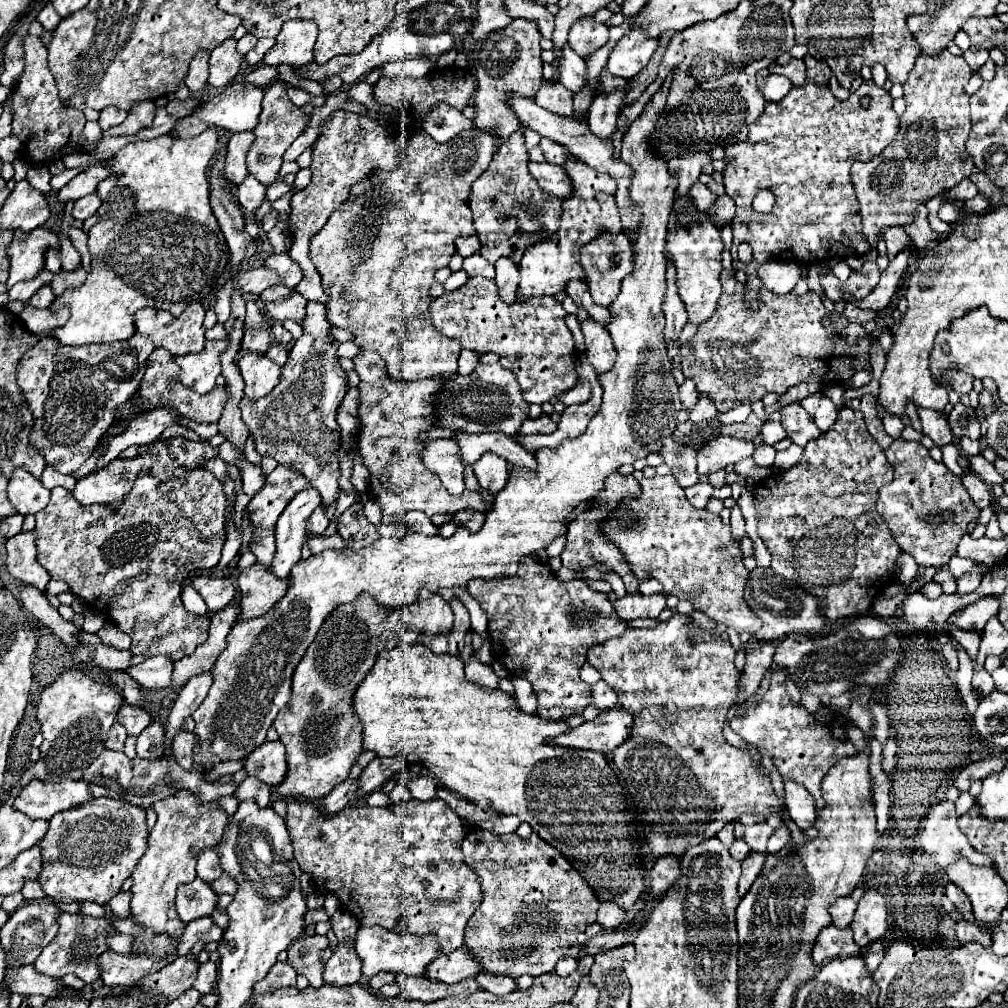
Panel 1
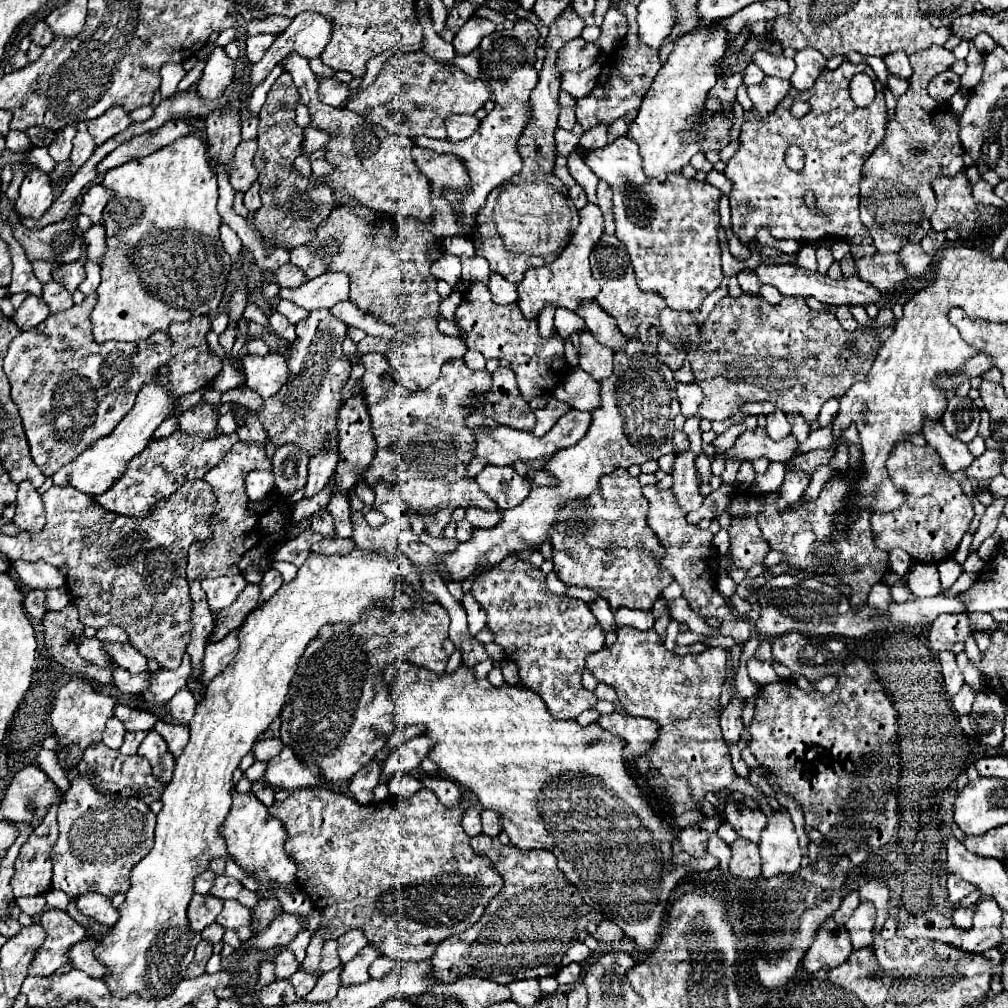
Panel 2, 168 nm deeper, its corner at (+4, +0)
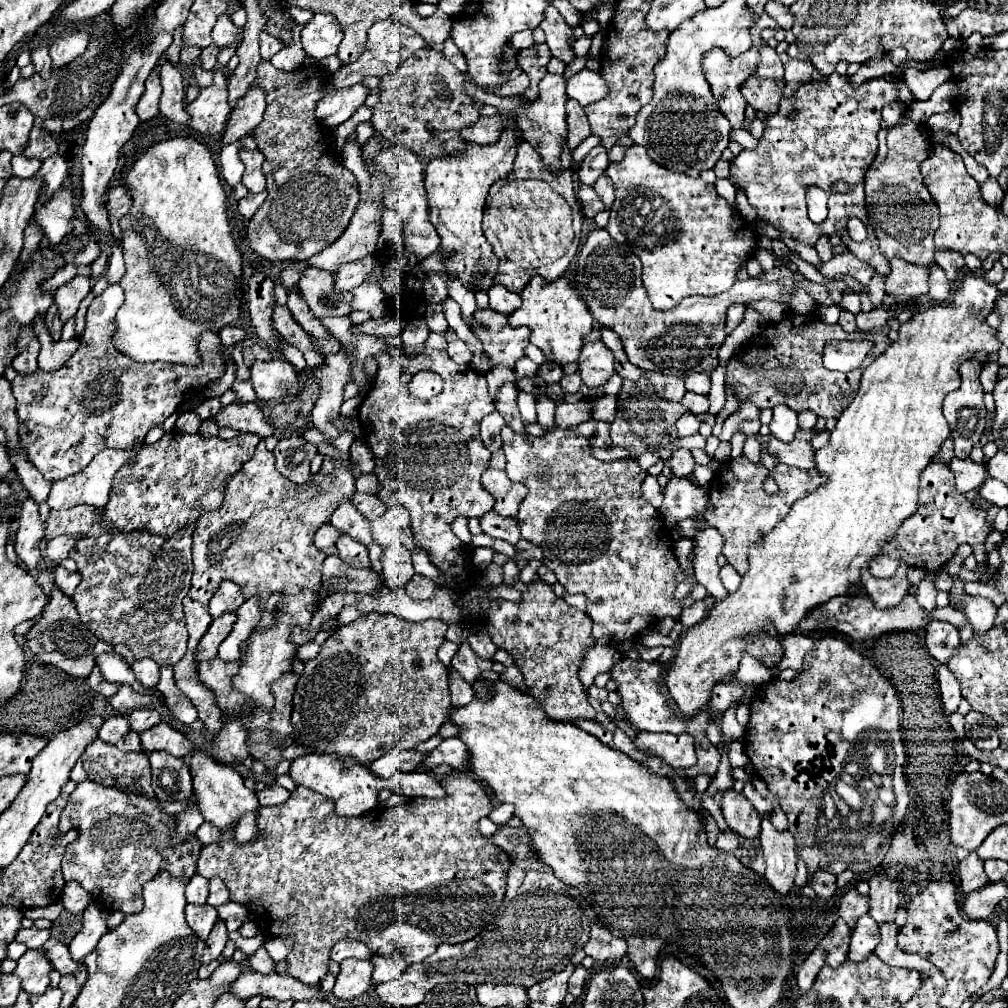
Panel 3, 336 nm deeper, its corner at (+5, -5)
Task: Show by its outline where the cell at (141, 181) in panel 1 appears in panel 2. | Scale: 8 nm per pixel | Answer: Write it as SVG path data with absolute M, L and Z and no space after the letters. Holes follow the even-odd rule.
M189 134L185 138L179 138L177 142L171 142L169 146L157 150L155 154L143 156L143 158L133 158L129 162L125 162L123 166L117 166L113 170L109 170L105 174L103 184L111 190L115 190L115 196L109 200L109 204L103 210L105 216L105 230L107 230L107 254L101 266L101 284L97 288L99 300L97 306L91 314L91 322L93 322L93 336L95 342L107 342L107 340L123 340L123 342L139 342L149 338L153 332L167 332L171 322L185 322L191 316L209 316L213 312L217 312L217 298L223 298L225 292L225 284L227 278L221 278L221 286L217 286L217 250L221 250L221 274L225 274L225 270L231 270L231 258L223 248L223 242L219 238L219 226L221 226L221 216L217 212L217 202L219 198L219 186L217 186L217 176L215 170L209 166L207 162L207 146L201 138L197 138L195 134Z

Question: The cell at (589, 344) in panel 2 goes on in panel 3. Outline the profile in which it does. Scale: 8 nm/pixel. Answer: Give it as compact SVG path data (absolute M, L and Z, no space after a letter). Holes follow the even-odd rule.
M602 341L584 343L580 351L580 377L588 389L596 389L614 375L614 355Z

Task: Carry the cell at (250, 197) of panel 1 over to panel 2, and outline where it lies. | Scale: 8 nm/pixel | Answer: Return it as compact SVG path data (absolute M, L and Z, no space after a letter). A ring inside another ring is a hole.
M255 182L247 192L245 192L245 200L243 200L243 204L245 204L245 208L249 210L249 212L255 212L259 206L261 206L261 198L259 198L259 182Z

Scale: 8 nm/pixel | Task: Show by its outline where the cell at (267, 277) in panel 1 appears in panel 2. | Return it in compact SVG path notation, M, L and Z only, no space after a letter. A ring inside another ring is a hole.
M285 264L283 268L277 270L277 274L273 274L273 282L277 282L279 286L297 288L297 286L303 286L307 282L307 276L301 268L297 268L293 264Z

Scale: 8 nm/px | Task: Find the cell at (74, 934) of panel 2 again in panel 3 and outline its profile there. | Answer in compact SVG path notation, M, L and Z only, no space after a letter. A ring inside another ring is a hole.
M28 949L20 959L14 973L22 979L22 989L28 995L42 995L50 987L52 963L42 949Z

